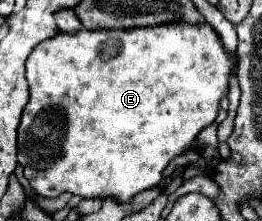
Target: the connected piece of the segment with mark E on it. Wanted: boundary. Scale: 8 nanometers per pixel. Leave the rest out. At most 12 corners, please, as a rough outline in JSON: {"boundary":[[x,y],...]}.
{"boundary":[[205,25],[59,33],[17,129],[43,199],[129,203],[215,121]]}

